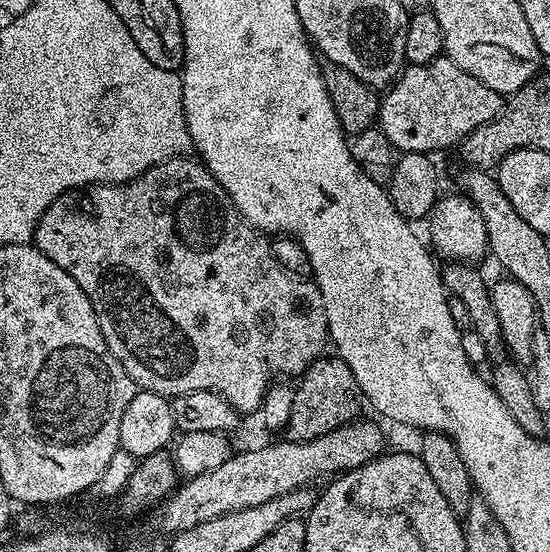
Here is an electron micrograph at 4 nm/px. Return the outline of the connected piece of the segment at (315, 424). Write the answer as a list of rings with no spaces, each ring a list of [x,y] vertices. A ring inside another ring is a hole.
[[[321,357],[304,370],[299,376],[297,386],[292,392],[293,405],[290,408],[290,419],[286,435],[292,441],[307,441],[317,439],[342,425],[353,422],[361,414],[362,396],[360,386],[350,373],[350,365],[339,357]]]

